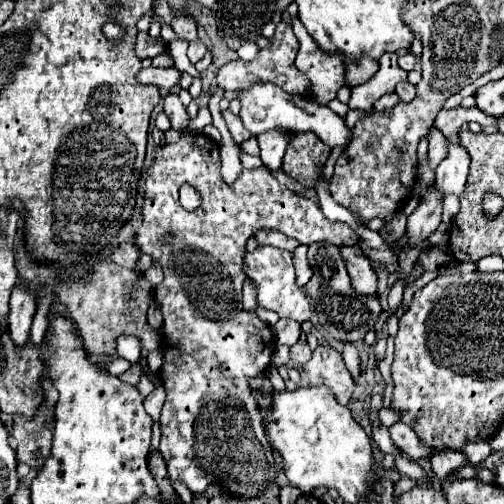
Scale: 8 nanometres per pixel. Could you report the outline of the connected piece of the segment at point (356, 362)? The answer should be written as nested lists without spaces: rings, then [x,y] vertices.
[[[344,343],[344,351],[342,351],[342,357],[344,357],[344,363],[350,371],[352,377],[358,377],[360,375],[360,359],[358,359],[358,349],[352,345],[352,343]]]

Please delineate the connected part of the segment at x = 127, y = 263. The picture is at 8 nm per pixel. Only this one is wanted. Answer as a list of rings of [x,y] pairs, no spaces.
[[[126,241],[126,243],[120,243],[120,245],[114,245],[110,249],[110,259],[114,263],[118,263],[120,267],[128,267],[128,269],[136,269],[136,261],[138,261],[140,253],[138,249],[134,247],[134,243]]]

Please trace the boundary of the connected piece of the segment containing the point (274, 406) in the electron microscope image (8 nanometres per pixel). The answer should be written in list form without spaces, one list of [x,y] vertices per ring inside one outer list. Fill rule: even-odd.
[[[296,387],[294,391],[282,389],[270,393],[270,411],[266,413],[262,407],[262,419],[264,429],[270,441],[272,451],[278,451],[284,461],[284,475],[292,485],[296,485],[302,493],[310,493],[314,487],[330,487],[338,489],[340,497],[344,501],[358,501],[360,495],[366,493],[368,503],[374,503],[374,485],[380,479],[374,471],[374,455],[372,455],[372,443],[366,435],[366,431],[352,419],[352,413],[348,407],[342,407],[336,403],[332,391],[328,387]]]

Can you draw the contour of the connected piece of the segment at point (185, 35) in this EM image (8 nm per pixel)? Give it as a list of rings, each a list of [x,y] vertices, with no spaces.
[[[176,13],[170,27],[180,35],[180,39],[186,39],[186,41],[196,39],[196,23],[190,13]]]

